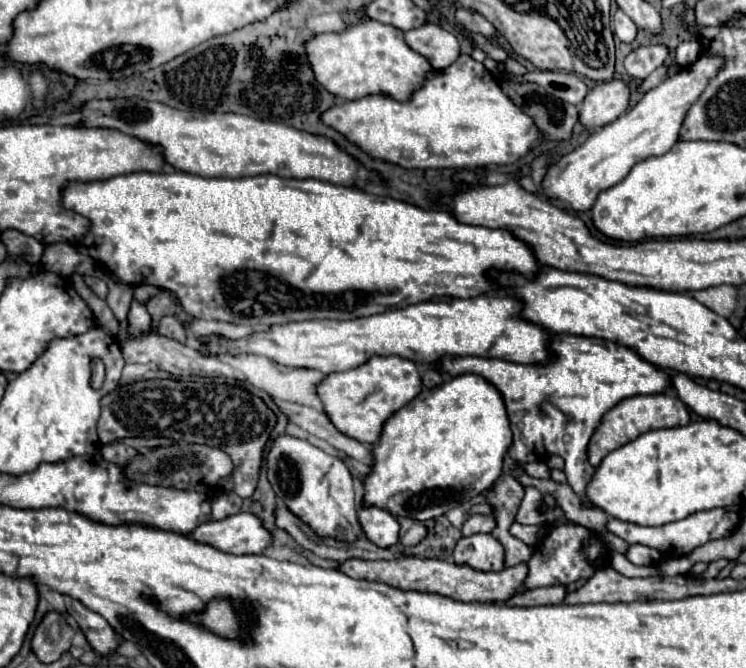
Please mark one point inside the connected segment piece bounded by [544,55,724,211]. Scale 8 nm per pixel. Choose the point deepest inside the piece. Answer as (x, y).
(651, 127)

